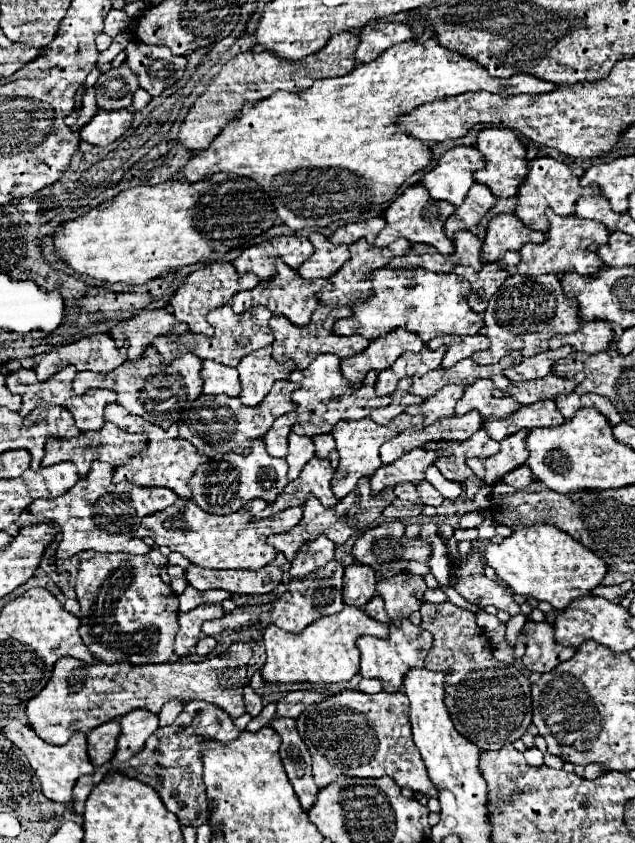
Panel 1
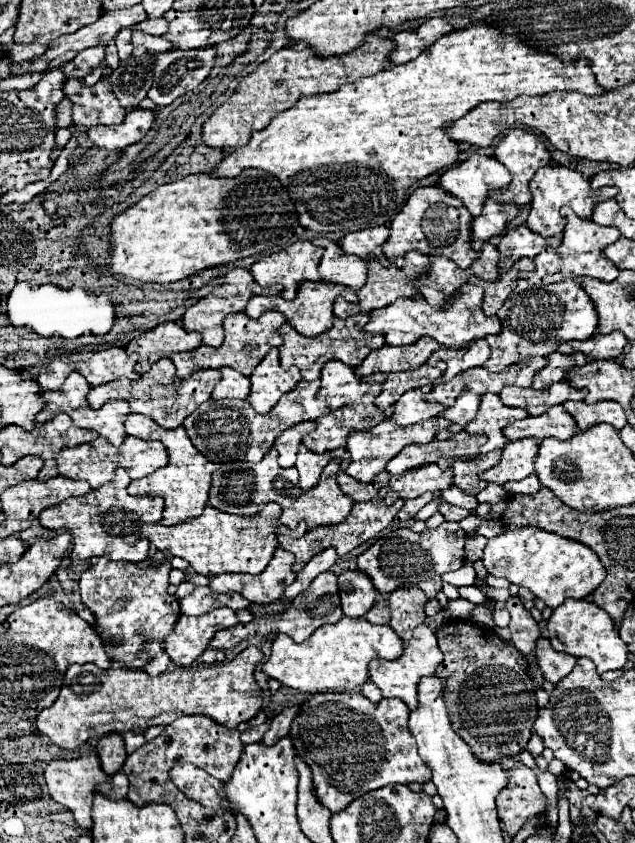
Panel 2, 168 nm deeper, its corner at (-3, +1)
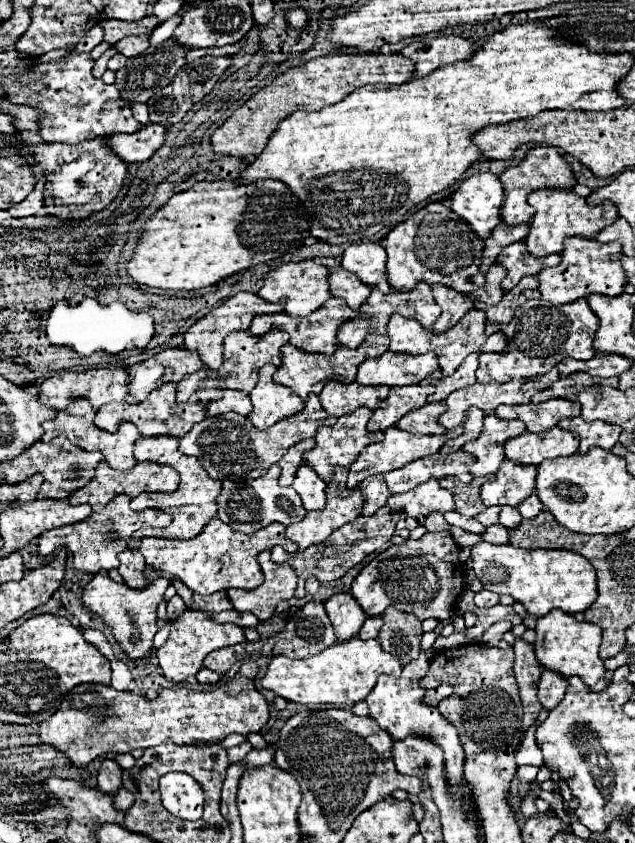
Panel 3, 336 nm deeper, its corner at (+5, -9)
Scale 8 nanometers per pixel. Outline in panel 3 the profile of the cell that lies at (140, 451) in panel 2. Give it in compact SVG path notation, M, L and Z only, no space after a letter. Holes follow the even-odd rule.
M102 461L98 465L98 471L96 471L94 479L90 481L90 487L82 487L82 491L74 491L74 495L70 495L70 499L68 499L68 503L70 505L88 503L94 513L100 513L106 507L106 503L112 501L120 493L126 493L130 497L138 497L144 491L170 493L170 491L176 491L178 485L180 485L180 475L172 467L168 467L168 465L158 465L158 463L142 461L142 463L136 463L136 467L132 471L116 471L106 461Z

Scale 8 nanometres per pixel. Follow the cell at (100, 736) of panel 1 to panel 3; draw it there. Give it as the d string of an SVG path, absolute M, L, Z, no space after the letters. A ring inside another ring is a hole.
M104 759L98 773L98 789L114 795L122 787L122 769L112 759Z

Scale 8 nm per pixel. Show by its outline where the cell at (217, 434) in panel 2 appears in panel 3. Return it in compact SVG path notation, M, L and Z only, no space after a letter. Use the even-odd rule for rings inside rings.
M312 393L304 405L302 415L296 415L294 419L284 419L282 423L276 423L266 431L254 429L254 425L246 417L236 413L228 413L222 417L208 417L196 423L192 431L180 439L180 451L184 455L198 457L212 479L218 479L218 481L256 479L256 477L262 477L274 463L278 463L294 443L314 437L320 425L334 425L334 423L336 423L336 417L328 415L320 405L318 395Z

